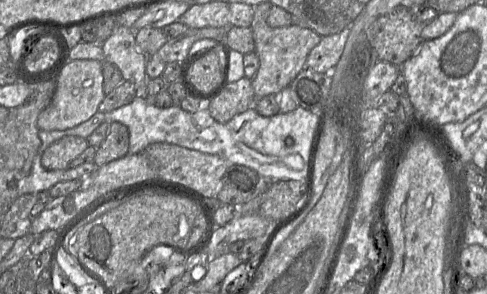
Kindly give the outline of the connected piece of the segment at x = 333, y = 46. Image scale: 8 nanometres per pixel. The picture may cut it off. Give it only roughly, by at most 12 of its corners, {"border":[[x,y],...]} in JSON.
{"border":[[350,27],[324,36],[308,55],[306,67],[333,71]]}

